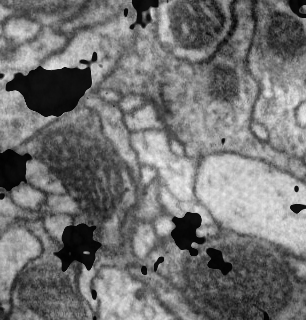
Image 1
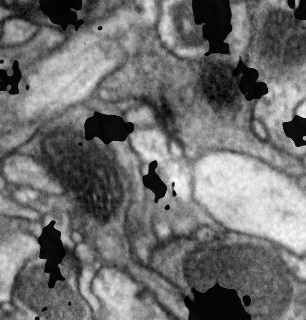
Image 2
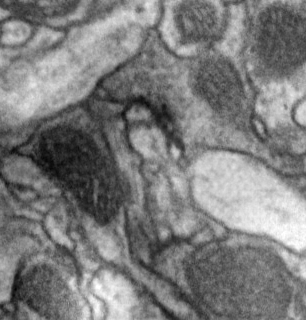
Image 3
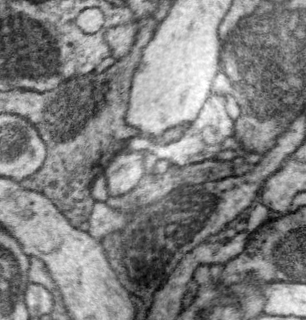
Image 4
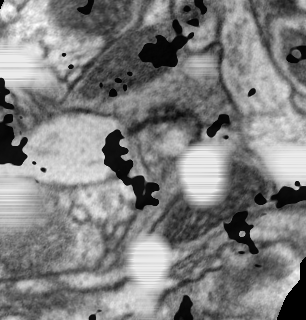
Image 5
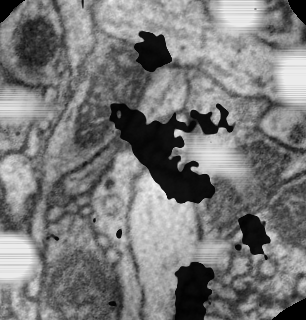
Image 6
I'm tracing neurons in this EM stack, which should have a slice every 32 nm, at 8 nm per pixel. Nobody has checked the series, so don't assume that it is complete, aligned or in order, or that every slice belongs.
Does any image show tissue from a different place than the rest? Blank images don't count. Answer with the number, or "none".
none

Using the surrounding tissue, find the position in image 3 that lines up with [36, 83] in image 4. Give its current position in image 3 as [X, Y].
[248, 50]

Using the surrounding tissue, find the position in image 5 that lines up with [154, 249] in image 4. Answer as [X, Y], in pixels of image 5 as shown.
[226, 197]

